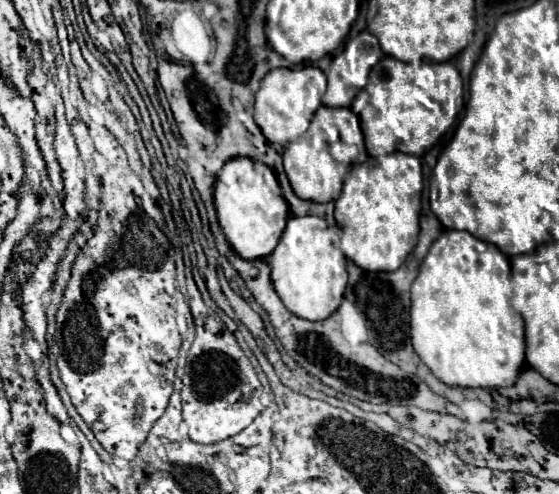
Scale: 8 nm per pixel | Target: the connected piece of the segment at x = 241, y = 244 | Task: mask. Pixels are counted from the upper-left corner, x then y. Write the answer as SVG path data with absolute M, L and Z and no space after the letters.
M248 157L230 159L222 167L222 173L218 173L214 185L214 203L218 223L228 243L242 259L262 259L270 255L278 245L290 217L288 203L282 196L274 171L264 163Z

